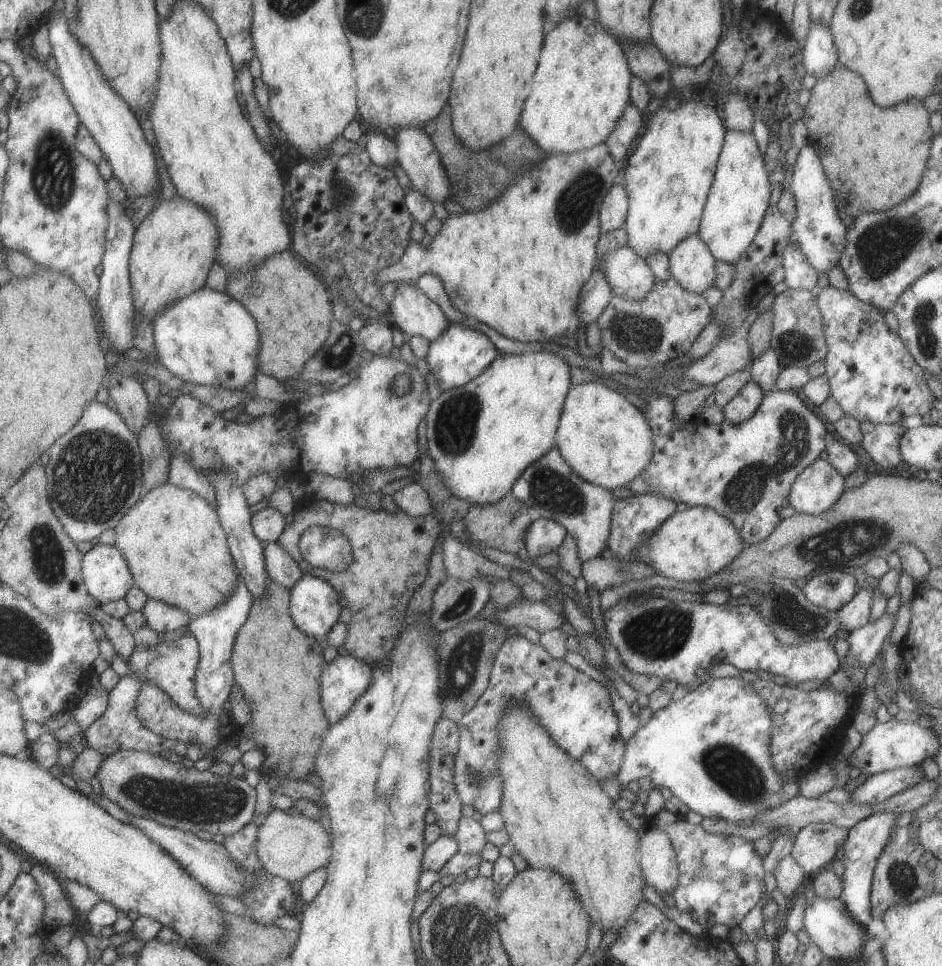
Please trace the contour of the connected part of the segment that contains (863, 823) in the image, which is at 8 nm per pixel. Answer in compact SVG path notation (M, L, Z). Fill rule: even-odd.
M878 813L861 820L848 830L843 844L843 875L840 877L841 893L840 899L844 905L846 914L853 923L866 928L872 918L870 910L870 885L876 859L883 851L891 830L894 827L897 815Z

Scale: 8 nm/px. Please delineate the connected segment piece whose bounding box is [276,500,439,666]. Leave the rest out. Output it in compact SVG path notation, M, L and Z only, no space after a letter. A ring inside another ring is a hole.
M307 500L305 504L299 501L293 513L293 522L285 526L277 543L289 554L289 557L298 565L303 574L311 574L320 580L327 582L341 598L347 601L347 609L350 611L350 622L346 626L346 636L343 647L349 655L361 660L369 666L375 665L380 659L390 655L394 638L401 630L402 621L406 614L407 603L413 592L423 583L426 578L428 563L433 553L433 545L439 536L439 520L432 515L417 517L408 516L401 510L395 513L387 513L382 509L362 509L356 505L327 504L327 500ZM311 525L325 526L341 532L352 549L352 562L345 570L339 573L331 573L325 569L312 568L305 560L301 560L301 554L296 543L302 530Z

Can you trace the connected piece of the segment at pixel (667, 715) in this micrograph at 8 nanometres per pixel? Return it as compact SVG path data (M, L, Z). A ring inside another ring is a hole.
M713 675L687 692L681 700L669 702L657 710L648 722L638 726L629 740L623 740L623 759L616 778L623 788L632 780L647 778L651 781L653 787L649 790L649 799L644 806L644 816L647 819L664 809L659 788L666 788L689 810L702 817L723 819L731 824L752 825L758 813L785 801L781 796L784 782L778 778L769 759L771 724L766 705L755 695L749 682L739 677L718 678Z

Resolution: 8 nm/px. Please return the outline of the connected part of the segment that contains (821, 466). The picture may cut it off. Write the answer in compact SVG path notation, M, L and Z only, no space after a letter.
M816 459L791 484L788 504L797 513L817 515L828 510L844 492L844 477L828 461Z

